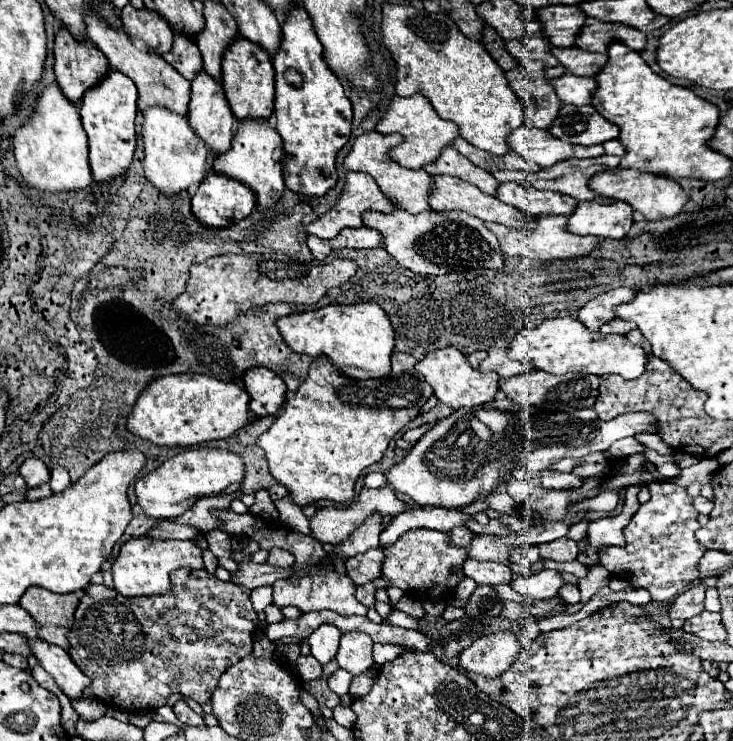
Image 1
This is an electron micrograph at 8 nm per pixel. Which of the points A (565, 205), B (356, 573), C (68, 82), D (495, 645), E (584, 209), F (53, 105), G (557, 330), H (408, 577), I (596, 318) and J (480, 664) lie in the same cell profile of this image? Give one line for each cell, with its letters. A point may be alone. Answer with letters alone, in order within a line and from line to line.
A
B
C
D J
E
F
G
H
I

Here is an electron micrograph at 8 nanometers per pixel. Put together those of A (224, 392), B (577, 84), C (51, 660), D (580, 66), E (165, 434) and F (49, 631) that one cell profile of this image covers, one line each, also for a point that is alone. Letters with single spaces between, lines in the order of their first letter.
A E
B
C
D
F

